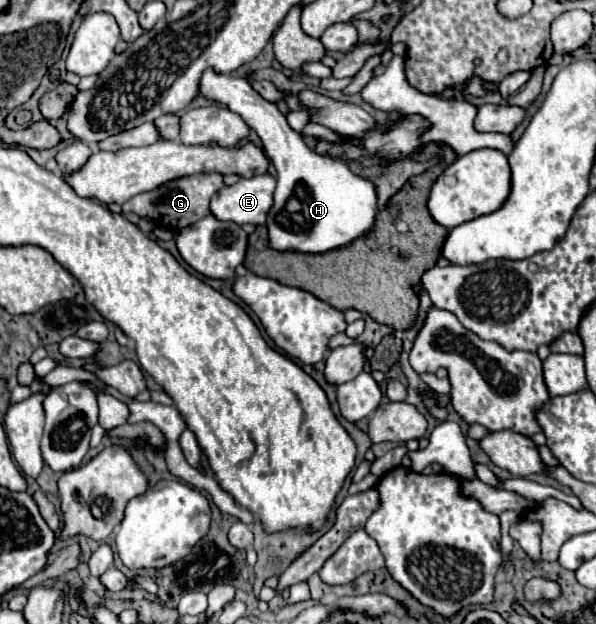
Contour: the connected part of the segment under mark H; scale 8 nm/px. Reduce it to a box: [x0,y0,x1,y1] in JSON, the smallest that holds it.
[199,69,377,253]

